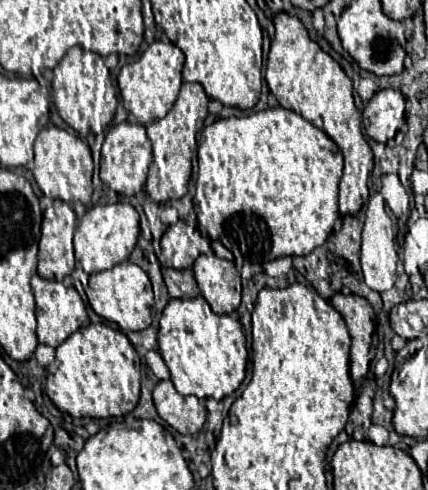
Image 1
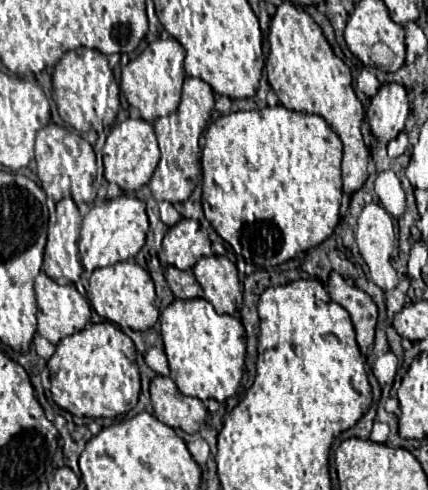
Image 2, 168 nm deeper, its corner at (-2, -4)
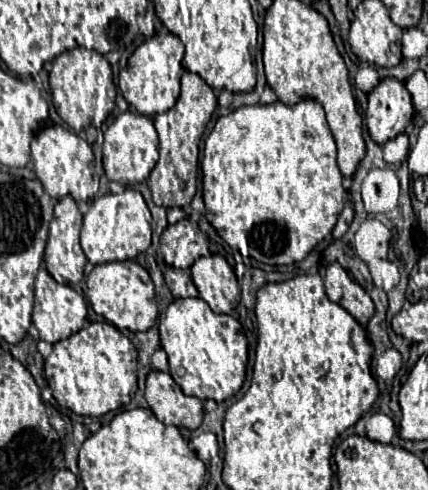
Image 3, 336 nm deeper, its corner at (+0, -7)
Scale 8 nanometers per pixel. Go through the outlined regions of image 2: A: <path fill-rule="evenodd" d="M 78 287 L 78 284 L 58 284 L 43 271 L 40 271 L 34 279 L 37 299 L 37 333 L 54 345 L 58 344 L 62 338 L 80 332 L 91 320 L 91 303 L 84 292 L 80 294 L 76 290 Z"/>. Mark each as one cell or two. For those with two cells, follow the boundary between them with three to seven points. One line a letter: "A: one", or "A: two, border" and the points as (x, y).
A: one

